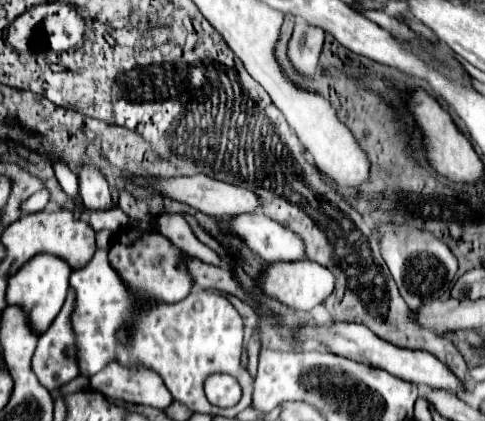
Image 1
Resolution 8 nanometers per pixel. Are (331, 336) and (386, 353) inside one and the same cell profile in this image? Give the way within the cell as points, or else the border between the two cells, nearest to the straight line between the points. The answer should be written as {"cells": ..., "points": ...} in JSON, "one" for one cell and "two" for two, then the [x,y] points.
{"cells":"one","points":[[334,342]]}

